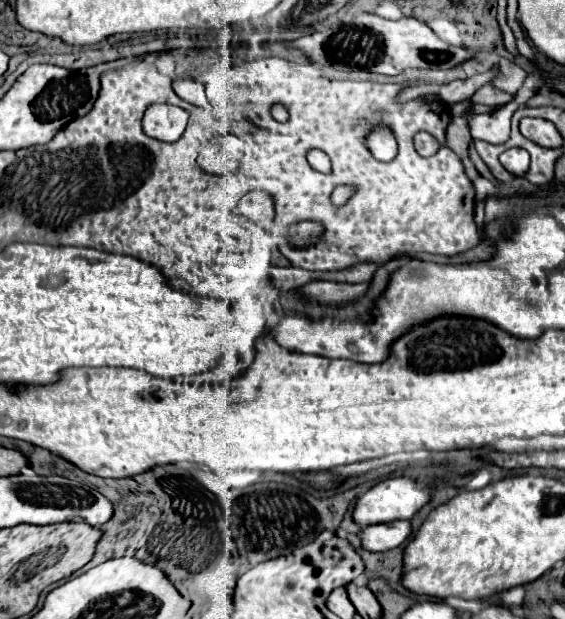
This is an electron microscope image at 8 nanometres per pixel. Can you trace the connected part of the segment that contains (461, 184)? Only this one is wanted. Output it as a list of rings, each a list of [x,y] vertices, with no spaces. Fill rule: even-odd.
[[[265,58],[265,60],[257,60],[257,62],[247,62],[247,64],[241,64],[241,66],[249,66],[249,88],[261,88],[261,152],[267,152],[271,150],[271,156],[273,156],[273,172],[265,172],[265,176],[261,176],[259,180],[263,180],[265,184],[259,184],[257,188],[265,190],[271,194],[273,202],[275,202],[275,218],[273,222],[277,226],[289,226],[289,224],[295,224],[295,222],[301,222],[301,220],[307,220],[307,218],[313,218],[317,222],[321,222],[325,226],[325,234],[323,238],[315,244],[315,246],[309,246],[309,248],[303,248],[303,250],[297,250],[297,248],[291,248],[289,244],[285,244],[285,240],[281,238],[281,242],[277,242],[277,248],[279,252],[297,268],[305,268],[305,270],[343,270],[343,268],[349,268],[357,262],[387,262],[391,260],[393,254],[397,252],[431,252],[431,254],[445,254],[445,256],[453,256],[453,254],[461,254],[465,250],[471,250],[477,242],[479,242],[479,234],[477,234],[477,226],[475,226],[475,220],[473,220],[473,200],[475,200],[475,192],[473,192],[473,184],[471,180],[467,178],[465,170],[463,170],[463,164],[461,160],[457,158],[455,152],[451,152],[449,148],[441,148],[433,158],[421,158],[415,148],[413,148],[413,136],[421,130],[433,134],[439,142],[445,142],[445,130],[447,130],[447,122],[449,122],[449,108],[443,104],[443,102],[431,102],[431,104],[423,104],[419,100],[413,100],[409,104],[397,104],[395,98],[397,98],[397,92],[403,90],[405,86],[399,86],[399,84],[375,84],[375,82],[351,82],[351,80],[329,80],[329,78],[321,78],[321,76],[313,76],[313,74],[303,74],[303,72],[297,72],[289,66],[287,60],[281,60],[281,58]],[[273,104],[283,104],[287,110],[289,110],[289,122],[281,124],[277,120],[271,118],[269,110]],[[373,120],[385,120],[385,124],[389,124],[399,140],[399,156],[397,160],[393,162],[379,162],[371,156],[371,152],[365,148],[365,132],[369,132],[369,124],[373,124]],[[311,148],[319,148],[323,150],[325,154],[331,156],[331,162],[333,162],[333,174],[321,174],[317,170],[313,170],[307,162],[307,152]],[[337,184],[349,184],[349,186],[355,186],[353,190],[353,196],[347,200],[347,204],[343,206],[335,206],[331,204],[331,192]]]

